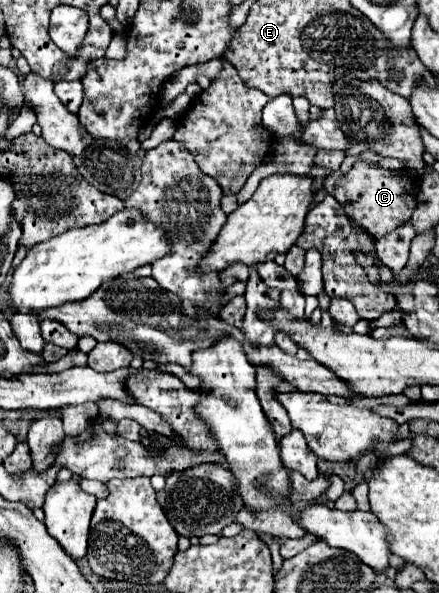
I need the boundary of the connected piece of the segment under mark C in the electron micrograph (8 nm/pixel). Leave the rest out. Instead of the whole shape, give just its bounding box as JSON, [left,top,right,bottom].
[325,159,421,239]

